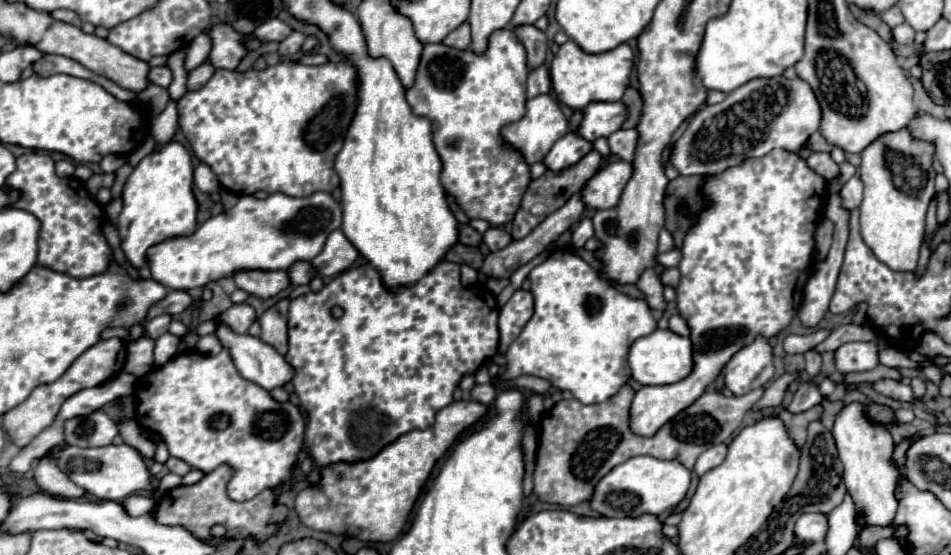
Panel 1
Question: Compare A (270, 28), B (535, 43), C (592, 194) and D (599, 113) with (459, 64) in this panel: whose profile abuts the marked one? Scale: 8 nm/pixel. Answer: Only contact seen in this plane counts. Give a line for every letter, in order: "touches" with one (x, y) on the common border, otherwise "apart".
A: apart
B: touches (524, 48)
C: apart
D: apart

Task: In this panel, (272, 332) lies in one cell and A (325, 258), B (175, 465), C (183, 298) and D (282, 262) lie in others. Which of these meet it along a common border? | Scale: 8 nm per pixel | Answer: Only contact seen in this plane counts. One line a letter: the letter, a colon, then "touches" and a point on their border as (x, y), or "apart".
A: apart
B: apart
C: apart
D: apart

